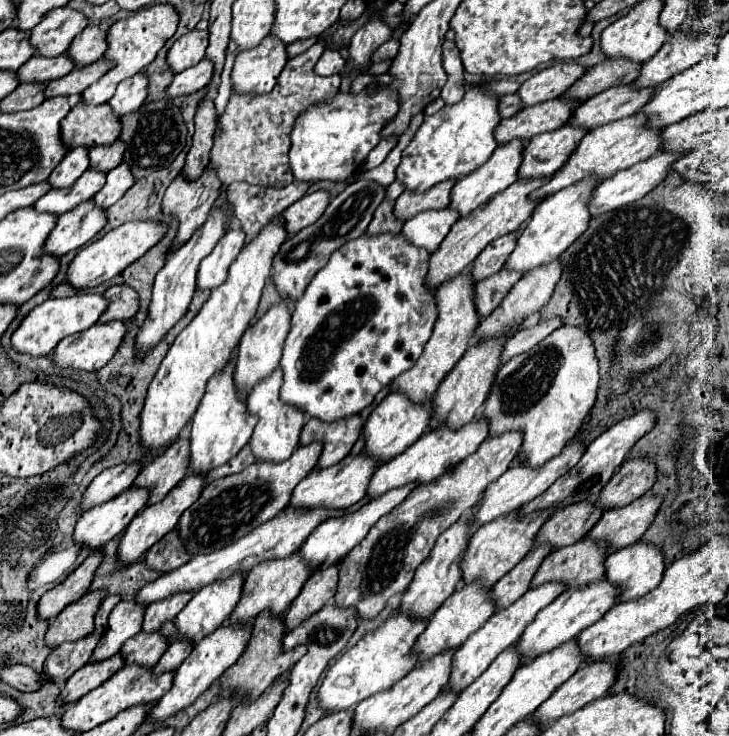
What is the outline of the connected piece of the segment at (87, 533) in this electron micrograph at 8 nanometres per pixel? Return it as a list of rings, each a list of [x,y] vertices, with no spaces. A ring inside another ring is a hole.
[[[127,489],[115,499],[85,511],[73,531],[73,541],[87,549],[99,549],[111,539],[119,539],[131,519],[145,507],[147,491]]]

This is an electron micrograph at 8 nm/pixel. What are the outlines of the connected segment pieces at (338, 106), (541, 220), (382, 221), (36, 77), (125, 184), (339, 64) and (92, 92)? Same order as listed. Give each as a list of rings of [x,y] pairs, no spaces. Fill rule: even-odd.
[[[381,85],[375,95],[367,95],[361,91],[357,97],[351,93],[337,93],[331,101],[309,107],[307,113],[303,113],[297,119],[297,125],[291,133],[291,151],[289,151],[289,161],[291,161],[291,171],[297,183],[315,183],[315,181],[345,181],[349,179],[355,169],[363,165],[367,159],[369,151],[379,143],[379,127],[383,127],[383,119],[391,119],[395,115],[395,99],[387,95],[387,87]]]
[[[583,183],[583,187],[567,187],[567,191],[559,191],[559,195],[551,195],[547,203],[539,203],[533,211],[529,225],[525,227],[523,235],[517,239],[515,251],[505,261],[507,271],[517,271],[521,275],[531,273],[535,267],[545,267],[551,261],[559,259],[561,253],[587,229],[589,211],[587,199],[591,197],[591,189],[597,187],[595,183]]]
[[[383,201],[383,203],[377,207],[377,211],[375,211],[375,215],[373,215],[373,221],[369,223],[365,235],[375,237],[375,235],[381,235],[381,233],[385,233],[385,231],[395,231],[395,233],[399,233],[401,227],[403,227],[403,221],[399,221],[399,219],[393,217],[393,201]]]
[[[33,55],[23,67],[17,69],[19,83],[49,83],[73,71],[73,61],[67,55],[59,55],[55,59],[43,59]]]
[[[121,163],[119,167],[115,167],[113,171],[107,173],[107,183],[105,183],[105,187],[93,197],[95,205],[97,205],[97,207],[103,207],[103,209],[109,209],[113,203],[117,203],[117,201],[125,195],[125,191],[127,191],[133,183],[135,183],[135,179],[133,179],[127,163]]]
[[[327,49],[327,51],[319,57],[319,61],[317,61],[317,65],[315,65],[315,73],[327,77],[327,75],[333,75],[333,73],[341,73],[343,67],[345,67],[345,59],[339,55],[339,51]]]
[[[161,3],[145,7],[145,9],[139,9],[135,15],[131,15],[127,19],[115,21],[109,27],[109,33],[107,33],[107,51],[103,55],[105,61],[109,59],[115,65],[97,83],[93,83],[91,87],[87,87],[81,93],[81,101],[87,103],[87,105],[103,105],[103,103],[107,103],[115,95],[115,89],[117,89],[117,85],[123,79],[141,73],[149,63],[153,63],[153,59],[157,57],[159,49],[175,33],[177,23],[179,23],[179,15],[175,13],[175,9],[171,5],[161,5]]]

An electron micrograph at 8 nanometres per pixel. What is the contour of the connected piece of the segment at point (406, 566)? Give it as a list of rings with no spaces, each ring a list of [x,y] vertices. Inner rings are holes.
[[[517,431],[485,439],[469,459],[451,471],[451,475],[445,475],[439,483],[431,483],[431,487],[415,487],[391,513],[383,515],[367,537],[339,563],[339,583],[333,603],[339,609],[357,609],[359,619],[375,619],[393,595],[407,589],[415,569],[427,559],[437,537],[479,501],[487,483],[509,469],[519,453],[521,441],[523,437]]]

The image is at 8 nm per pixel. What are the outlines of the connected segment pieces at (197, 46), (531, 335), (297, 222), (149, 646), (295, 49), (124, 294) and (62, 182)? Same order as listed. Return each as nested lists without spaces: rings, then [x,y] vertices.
[[[191,31],[179,37],[167,53],[167,63],[173,73],[181,73],[193,65],[197,65],[205,57],[207,47],[207,31]]]
[[[551,319],[551,321],[547,321],[547,323],[539,323],[537,327],[531,327],[531,329],[519,329],[519,333],[515,333],[511,339],[507,339],[499,361],[501,361],[501,363],[507,363],[511,357],[529,351],[529,349],[535,347],[541,339],[545,339],[553,329],[557,329],[557,327],[561,327],[561,325],[563,325],[561,319]]]
[[[315,191],[311,195],[305,195],[291,207],[287,207],[287,211],[283,211],[283,227],[287,235],[291,237],[301,229],[305,229],[307,225],[313,225],[323,215],[327,205],[329,205],[329,193]]]
[[[139,631],[139,635],[131,637],[131,641],[127,641],[121,647],[119,655],[123,657],[125,665],[137,663],[139,667],[151,669],[161,659],[165,649],[167,649],[167,645],[165,645],[165,639],[161,637],[161,633],[143,635],[143,631]]]
[[[311,37],[311,39],[305,39],[305,41],[295,41],[295,43],[287,45],[287,57],[293,59],[295,55],[303,53],[307,47],[311,47],[311,45],[315,45],[315,43],[317,43],[317,37]]]
[[[113,285],[105,291],[103,297],[107,299],[107,309],[99,317],[99,323],[125,321],[137,313],[139,297],[137,297],[137,291],[131,289],[129,285]]]
[[[85,147],[79,149],[71,149],[61,163],[53,169],[53,173],[49,175],[47,183],[51,185],[51,189],[67,189],[71,187],[89,167],[89,159],[87,159],[89,151]]]

